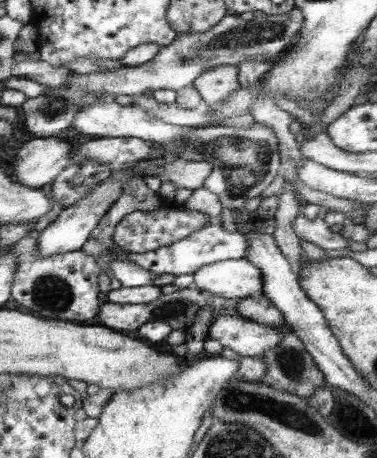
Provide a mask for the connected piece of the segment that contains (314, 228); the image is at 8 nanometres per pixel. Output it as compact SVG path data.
M300 213L292 224L300 238L314 243L321 249L335 249L335 251L349 249L347 240L339 232L333 233L323 217L316 217L314 220L310 220L305 218L303 213Z

